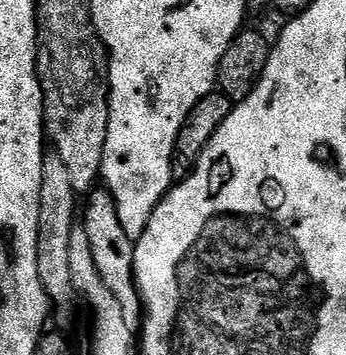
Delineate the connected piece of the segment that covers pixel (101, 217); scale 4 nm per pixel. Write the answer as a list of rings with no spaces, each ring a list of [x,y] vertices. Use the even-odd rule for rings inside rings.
[[[105,188],[91,190],[84,206],[85,210],[87,206],[86,215],[84,210],[80,224],[88,236],[88,245],[91,246],[92,256],[96,259],[96,268],[100,268],[100,276],[106,287],[111,289],[112,296],[120,300],[120,308],[124,308],[124,320],[128,320],[131,328],[141,327],[144,311],[142,298],[138,295],[138,285],[134,283],[135,239],[130,238],[128,232],[124,232],[124,227],[120,225],[120,215],[116,213],[116,204],[109,190]]]

